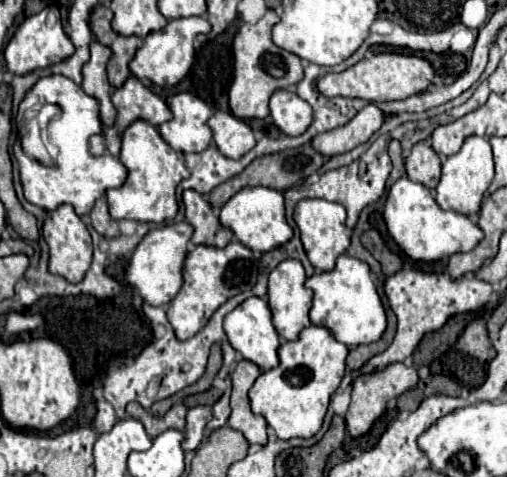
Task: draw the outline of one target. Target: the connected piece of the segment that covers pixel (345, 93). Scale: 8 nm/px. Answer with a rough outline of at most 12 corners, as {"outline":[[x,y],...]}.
{"outline":[[380,53],[318,81],[324,97],[396,101],[422,93],[422,57]]}

